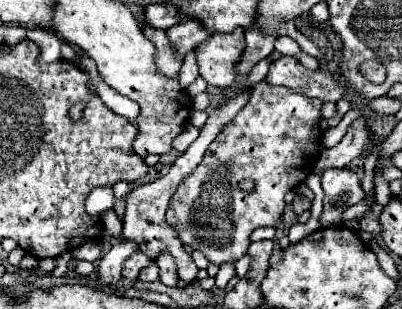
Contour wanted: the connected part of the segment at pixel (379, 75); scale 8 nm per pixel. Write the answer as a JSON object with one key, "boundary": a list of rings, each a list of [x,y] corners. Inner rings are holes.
{"boundary":[[[377,60],[363,62],[361,72],[365,74],[365,78],[367,78],[367,80],[371,80],[371,82],[375,82],[375,84],[379,84],[379,82],[383,82],[383,80],[385,80],[385,68],[383,68],[383,64],[379,64]]]}

